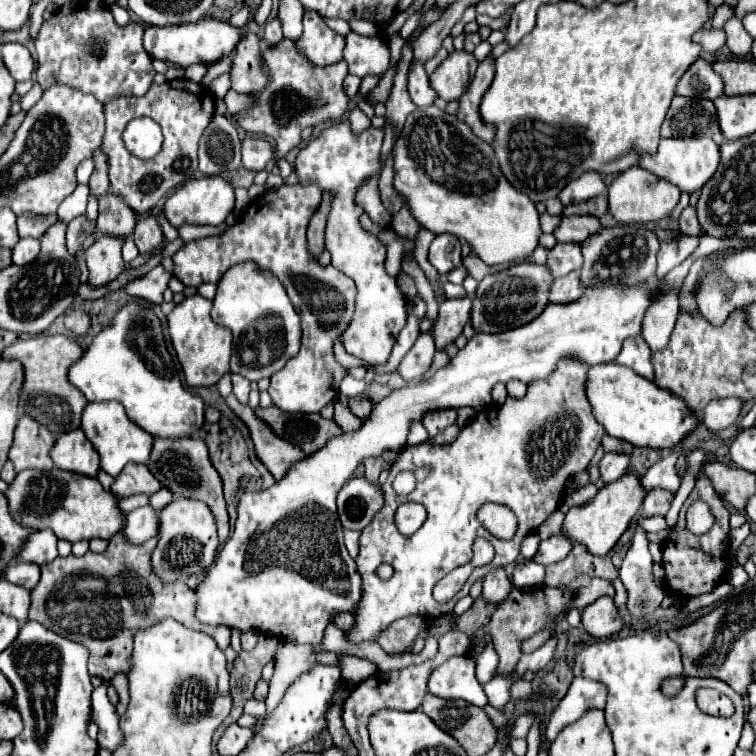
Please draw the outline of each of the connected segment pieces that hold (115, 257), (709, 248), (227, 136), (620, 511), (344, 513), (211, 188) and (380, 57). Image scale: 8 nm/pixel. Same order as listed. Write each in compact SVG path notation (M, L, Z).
M100 233L96 243L84 251L84 259L90 271L90 287L104 287L126 269L126 263L122 259L122 243L124 239Z
M700 237L700 245L696 250L680 265L672 269L658 285L658 293L654 297L654 301L650 303L650 307L646 309L646 315L644 315L644 323L642 323L642 337L646 339L646 343L650 345L652 351L660 351L664 349L664 345L668 345L668 339L670 339L670 333L674 329L674 323L676 323L676 317L678 317L678 309L680 309L680 303L678 303L678 293L682 283L687 276L691 264L694 263L698 257L704 257L708 253L714 253L714 251L720 251L720 249L728 249L728 247L746 247L748 245L748 239L716 239L716 237Z
M214 113L212 123L204 129L204 135L200 137L198 143L198 161L200 161L200 171L204 175L220 175L224 171L236 171L240 169L242 161L240 161L240 137L238 131L234 127L234 123L230 119L226 119L224 115Z
M624 475L618 481L608 483L604 489L596 493L592 501L588 501L582 507L572 507L562 523L560 533L576 543L582 543L592 555L604 557L620 539L620 535L628 529L628 523L638 513L644 501L644 489L640 487L640 481L636 475Z
M354 477L344 483L344 487L338 493L336 503L338 503L338 515L340 515L344 529L364 529L374 519L374 515L380 511L380 507L384 505L382 487L370 483L366 477Z
M202 177L202 179L188 181L178 191L174 191L164 203L164 213L174 227L180 227L184 223L216 227L226 221L226 217L232 213L232 209L234 209L234 189L222 177Z
M382 27L374 37L364 37L354 31L346 35L344 61L348 63L348 73L366 77L382 75L390 67L390 51L382 35Z

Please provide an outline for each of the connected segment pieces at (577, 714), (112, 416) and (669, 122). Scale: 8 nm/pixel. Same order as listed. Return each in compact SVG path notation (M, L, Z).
M574 677L568 693L550 717L550 723L546 727L546 739L556 739L556 733L560 733L562 727L578 721L586 711L602 709L606 703L606 695L608 691L602 683L584 677Z
M118 401L90 403L82 413L82 431L92 441L94 449L100 453L102 469L116 477L126 463L146 463L150 459L154 437L128 419L124 407Z
M680 95L672 99L668 115L662 123L662 137L664 139L710 137L718 145L724 143L714 103L710 99L680 97Z

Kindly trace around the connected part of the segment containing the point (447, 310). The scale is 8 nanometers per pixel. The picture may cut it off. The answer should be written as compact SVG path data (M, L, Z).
M460 297L460 299L444 299L440 305L440 315L436 325L432 327L432 335L436 339L436 347L438 351L444 345L454 343L454 339L462 333L464 325L470 319L470 309L472 309L472 301L468 297Z

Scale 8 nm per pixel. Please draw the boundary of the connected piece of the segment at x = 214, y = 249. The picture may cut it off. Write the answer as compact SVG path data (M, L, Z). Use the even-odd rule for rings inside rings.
M282 185L280 189L268 189L266 193L268 195L250 203L244 221L238 221L220 235L186 243L174 253L172 275L186 287L200 287L202 283L218 283L232 265L242 261L254 261L260 263L260 267L270 269L286 287L286 293L300 315L302 347L298 355L288 359L288 363L270 377L268 393L272 403L286 413L318 413L336 399L338 385L346 377L346 369L334 359L332 345L350 325L356 287L344 273L336 271L332 265L322 267L308 253L307 225L320 205L320 189L316 185Z

